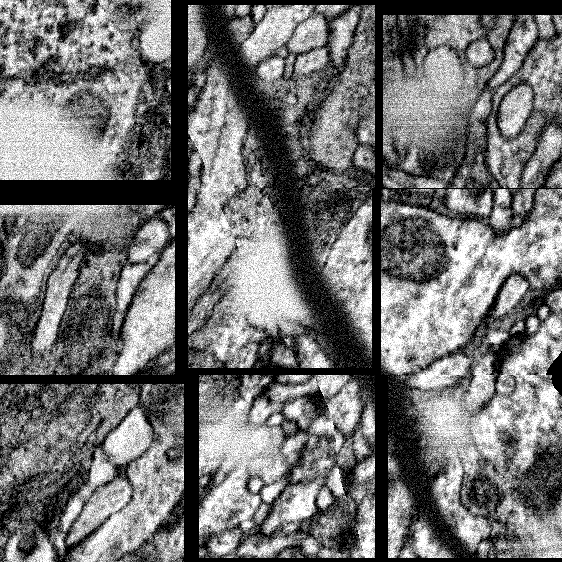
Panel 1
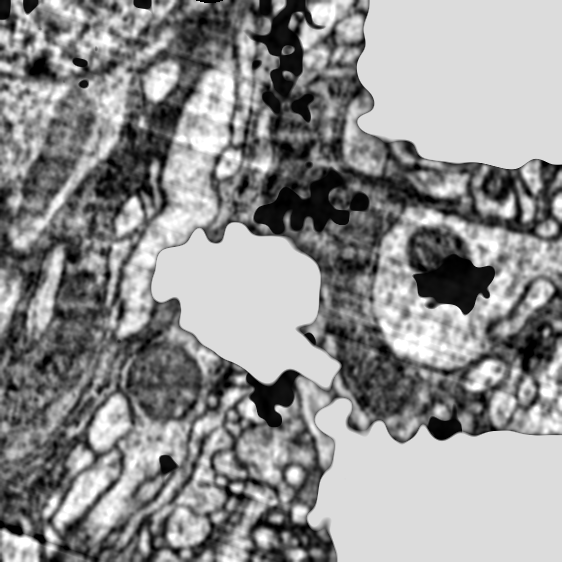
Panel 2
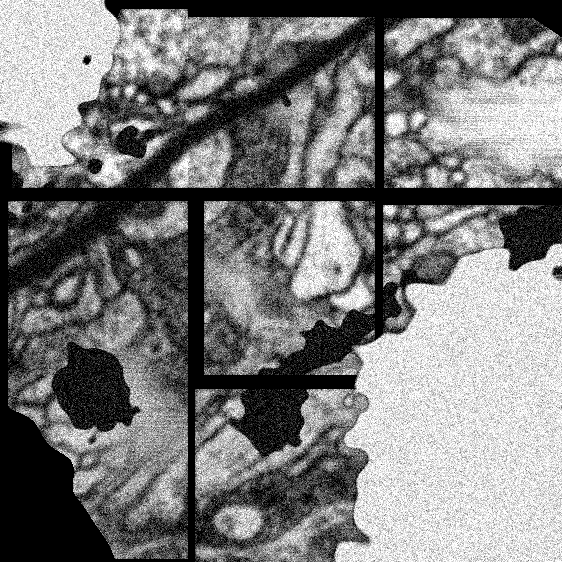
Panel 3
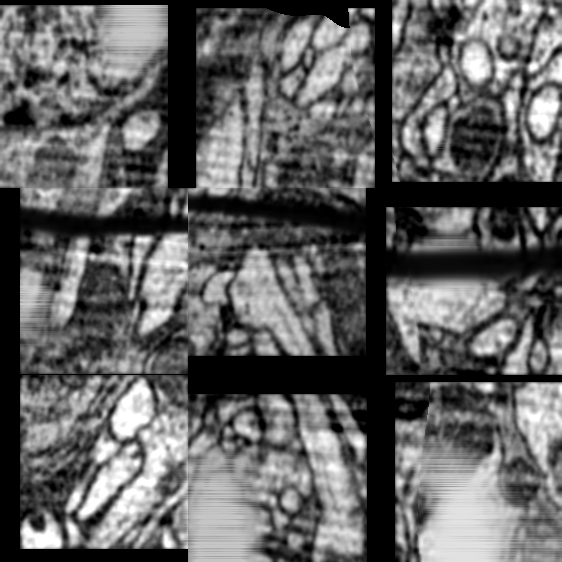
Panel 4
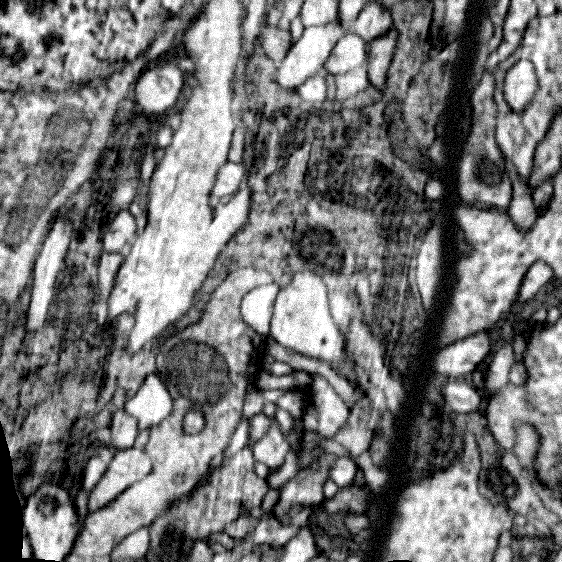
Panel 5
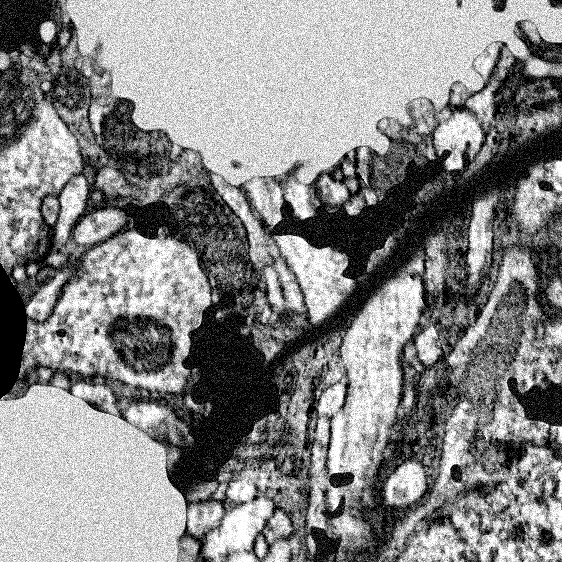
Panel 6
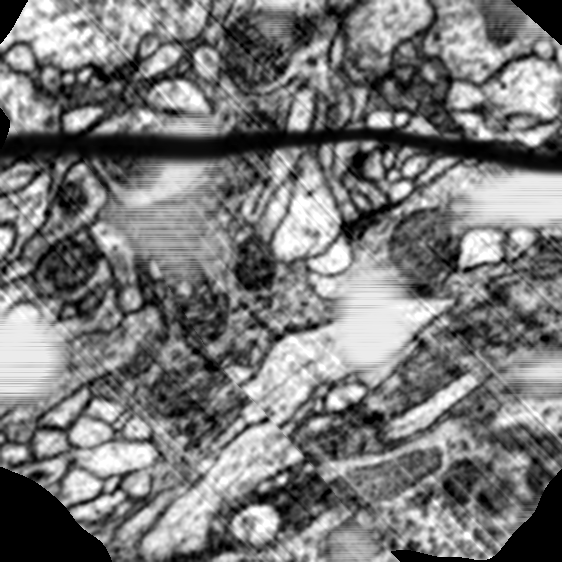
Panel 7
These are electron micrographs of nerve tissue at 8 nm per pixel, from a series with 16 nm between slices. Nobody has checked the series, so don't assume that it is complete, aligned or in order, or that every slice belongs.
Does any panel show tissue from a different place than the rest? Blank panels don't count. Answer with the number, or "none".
none

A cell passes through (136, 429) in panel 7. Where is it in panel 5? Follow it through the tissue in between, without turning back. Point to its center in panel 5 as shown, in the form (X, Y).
(314, 91)

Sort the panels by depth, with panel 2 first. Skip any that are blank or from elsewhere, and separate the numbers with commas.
2, 4, 6, 3, 1, 7, 5

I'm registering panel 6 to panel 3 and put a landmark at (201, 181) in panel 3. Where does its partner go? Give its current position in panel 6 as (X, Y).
(188, 289)

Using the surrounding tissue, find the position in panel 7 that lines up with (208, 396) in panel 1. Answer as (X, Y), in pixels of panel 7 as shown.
(423, 234)

